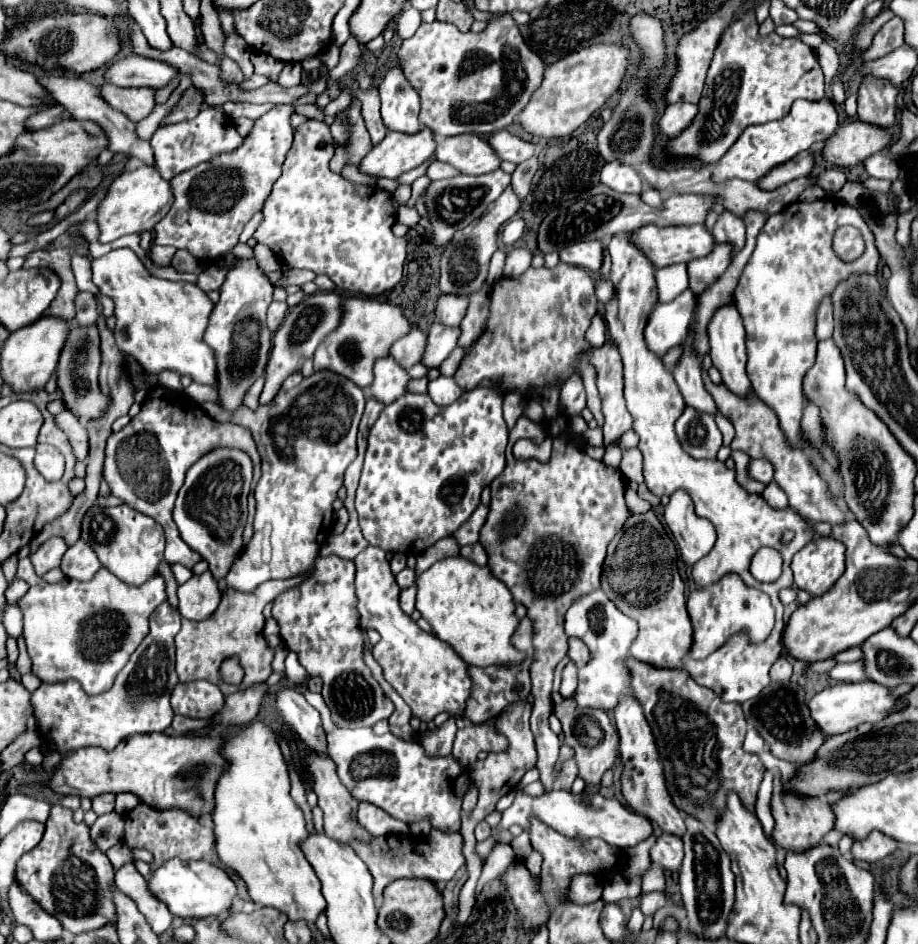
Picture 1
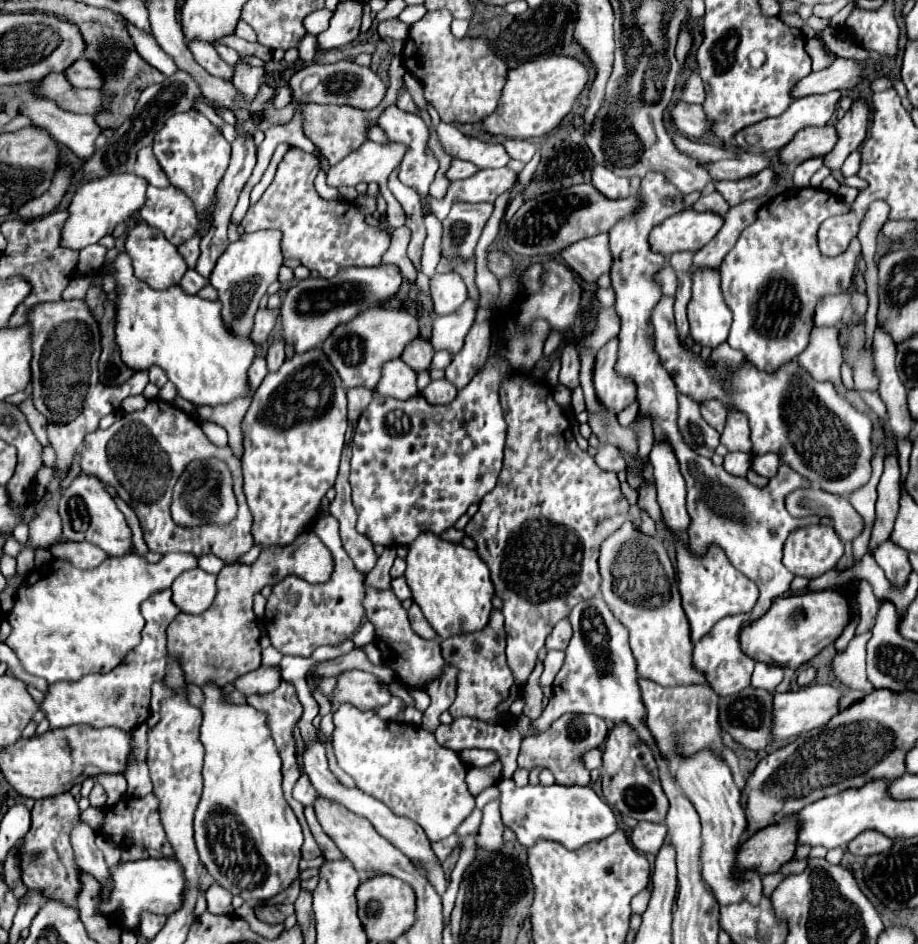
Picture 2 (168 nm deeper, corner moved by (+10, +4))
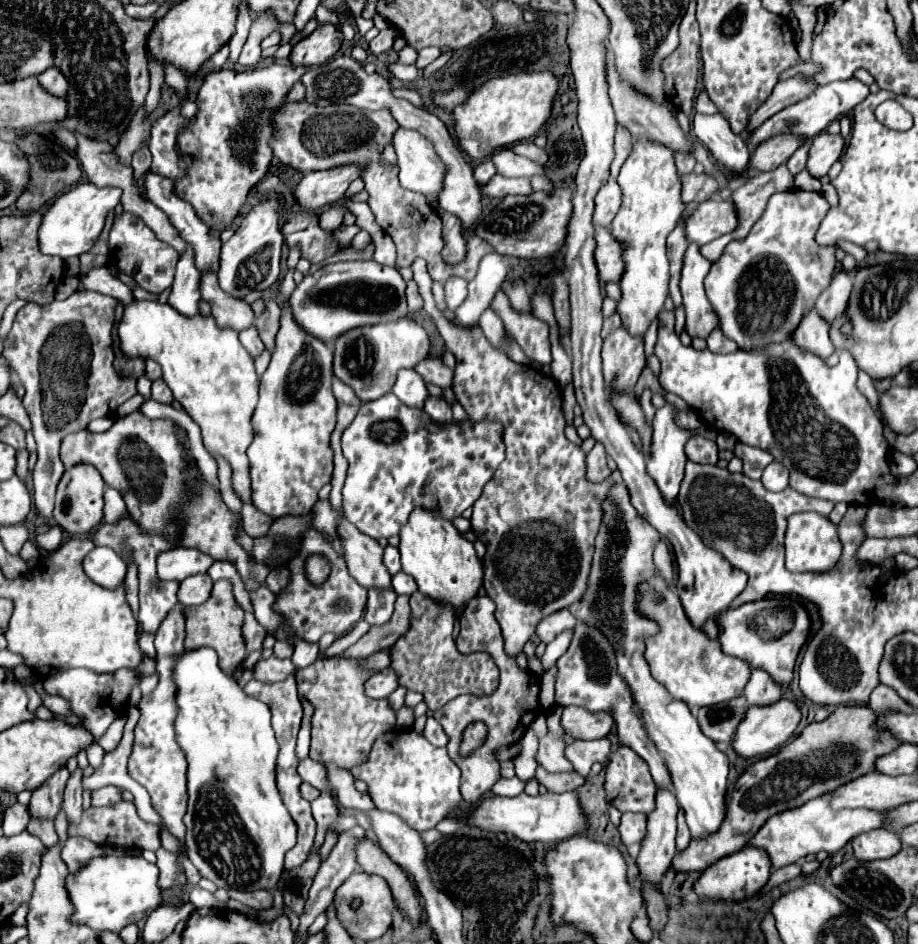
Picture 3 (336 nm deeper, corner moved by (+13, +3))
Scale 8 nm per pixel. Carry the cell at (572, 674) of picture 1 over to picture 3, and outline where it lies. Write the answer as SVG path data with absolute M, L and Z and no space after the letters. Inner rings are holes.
M568 630L568 632L562 632L560 636L556 636L556 640L552 640L548 646L546 646L546 652L544 652L544 656L540 658L540 662L542 662L542 668L544 668L544 672L548 672L554 664L556 664L556 660L568 650L568 644L570 644L570 638L572 638L572 630Z

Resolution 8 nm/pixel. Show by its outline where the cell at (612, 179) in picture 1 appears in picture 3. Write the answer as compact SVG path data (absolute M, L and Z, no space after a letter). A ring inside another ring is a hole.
M610 178L606 184L602 184L602 188L596 194L594 224L608 228L612 218L616 216L616 212L620 208L620 198L622 198L622 192L620 192L620 186L614 178Z

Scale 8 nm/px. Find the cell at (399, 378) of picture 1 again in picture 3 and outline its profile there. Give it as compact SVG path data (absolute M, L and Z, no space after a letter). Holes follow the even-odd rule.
M400 370L392 386L392 394L398 396L408 406L422 408L428 396L428 390L426 390L424 380L420 380L420 376L416 376L414 370Z

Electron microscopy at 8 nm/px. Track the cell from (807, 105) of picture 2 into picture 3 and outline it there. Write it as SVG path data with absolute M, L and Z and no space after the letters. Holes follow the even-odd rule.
M844 80L844 82L832 82L832 84L824 84L820 86L816 92L812 92L808 98L780 110L778 114L774 114L772 118L768 118L762 126L758 126L756 130L750 132L748 136L748 142L752 142L752 146L760 146L762 142L766 142L768 138L772 136L778 136L778 134L784 134L784 132L790 132L790 134L804 134L808 138L814 138L818 136L820 132L824 132L828 128L828 124L836 118L840 118L842 114L848 114L852 112L852 108L856 104L860 104L866 96L870 94L868 86L862 84L860 80Z

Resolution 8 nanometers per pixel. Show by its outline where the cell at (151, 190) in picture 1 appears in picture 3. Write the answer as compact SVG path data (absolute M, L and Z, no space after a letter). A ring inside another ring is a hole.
M82 182L82 184L74 186L72 190L68 190L66 194L58 196L42 218L42 226L38 232L40 250L44 254L60 256L64 260L88 252L94 246L94 242L98 240L108 212L120 204L120 198L122 198L120 188L114 188L114 186L100 188L92 182Z

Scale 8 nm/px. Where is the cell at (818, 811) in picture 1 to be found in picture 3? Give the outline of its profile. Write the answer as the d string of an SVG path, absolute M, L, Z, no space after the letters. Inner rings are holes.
M748 844L742 850L738 850L738 852L730 854L730 856L724 856L722 860L718 860L710 868L706 868L700 874L700 878L696 880L694 892L700 894L700 896L710 896L714 900L740 902L740 900L752 898L754 894L758 894L766 886L766 882L770 878L770 870L772 870L772 860L770 860L768 852Z

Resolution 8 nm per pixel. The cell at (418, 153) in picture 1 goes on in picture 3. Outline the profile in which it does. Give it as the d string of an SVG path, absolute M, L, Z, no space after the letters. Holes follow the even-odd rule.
M342 164L322 172L310 172L300 180L296 200L302 210L320 210L326 204L340 200L350 182L360 178L362 172L364 164Z

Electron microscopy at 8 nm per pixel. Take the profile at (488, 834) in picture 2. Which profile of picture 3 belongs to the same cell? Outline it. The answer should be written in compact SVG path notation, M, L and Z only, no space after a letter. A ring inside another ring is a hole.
M516 776L510 778L510 780L504 780L500 778L494 786L492 786L492 794L496 796L518 796L524 792L524 782L518 780Z

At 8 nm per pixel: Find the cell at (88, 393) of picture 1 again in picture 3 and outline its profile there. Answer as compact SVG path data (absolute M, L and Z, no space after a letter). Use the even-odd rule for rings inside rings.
M78 290L66 300L56 300L42 306L28 302L24 308L18 310L14 326L4 340L2 356L8 360L8 364L12 364L22 386L26 388L24 408L32 420L32 434L38 444L38 462L32 470L34 506L44 520L52 518L56 486L64 474L64 464L60 460L60 444L64 436L86 428L94 418L102 418L106 414L112 416L120 404L136 394L136 378L116 376L112 368L114 352L110 332L114 324L114 306L116 298L90 290Z

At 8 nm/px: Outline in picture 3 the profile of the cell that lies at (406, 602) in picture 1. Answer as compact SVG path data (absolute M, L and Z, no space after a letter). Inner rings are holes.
M398 572L396 576L392 576L392 588L396 594L408 594L408 596L418 590L416 582L410 576L406 576L404 572Z

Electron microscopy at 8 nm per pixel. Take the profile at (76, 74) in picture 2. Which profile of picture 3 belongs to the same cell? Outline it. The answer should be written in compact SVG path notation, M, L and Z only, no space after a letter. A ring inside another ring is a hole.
M52 66L48 68L48 72L42 72L38 76L40 84L44 84L44 88L48 88L48 92L52 92L54 96L66 96L68 90L70 90L70 82L68 78L62 74L60 68Z

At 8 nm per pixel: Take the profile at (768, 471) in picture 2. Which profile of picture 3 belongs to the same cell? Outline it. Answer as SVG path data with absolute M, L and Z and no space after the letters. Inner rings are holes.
M770 462L766 468L764 468L764 474L762 474L762 484L764 488L772 490L772 492L780 492L788 486L788 470L780 464L780 462Z

